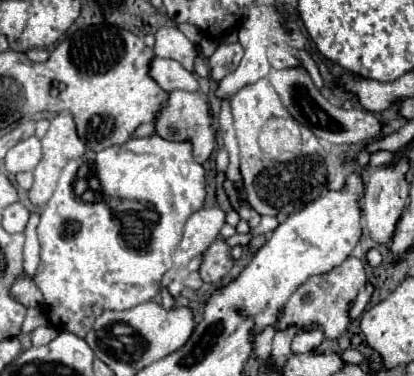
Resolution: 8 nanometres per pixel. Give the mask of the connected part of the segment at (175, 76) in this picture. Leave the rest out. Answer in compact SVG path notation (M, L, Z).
M158 56L152 58L150 78L166 92L172 92L172 90L196 92L198 90L196 76L192 72L184 70L180 62L170 60L170 58L158 58Z

